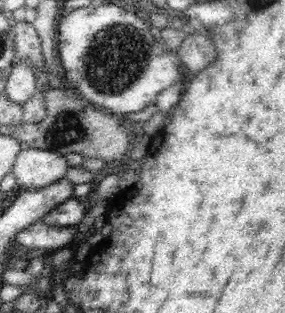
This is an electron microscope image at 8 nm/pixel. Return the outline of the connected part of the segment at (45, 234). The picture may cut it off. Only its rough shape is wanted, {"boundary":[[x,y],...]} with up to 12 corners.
{"boundary":[[31,223],[16,236],[29,251],[67,248],[80,235],[78,226]]}

